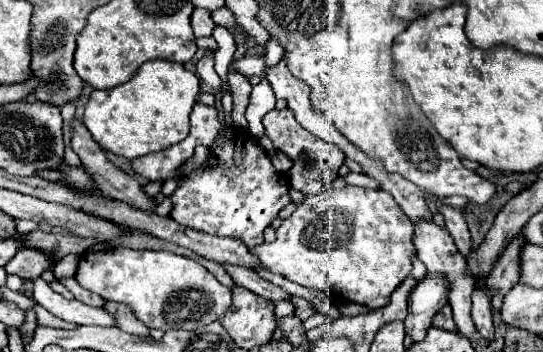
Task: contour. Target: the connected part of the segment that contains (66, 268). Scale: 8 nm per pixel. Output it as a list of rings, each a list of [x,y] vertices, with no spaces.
[[[68,254],[53,267],[53,273],[56,279],[71,277],[75,274],[79,255]]]

